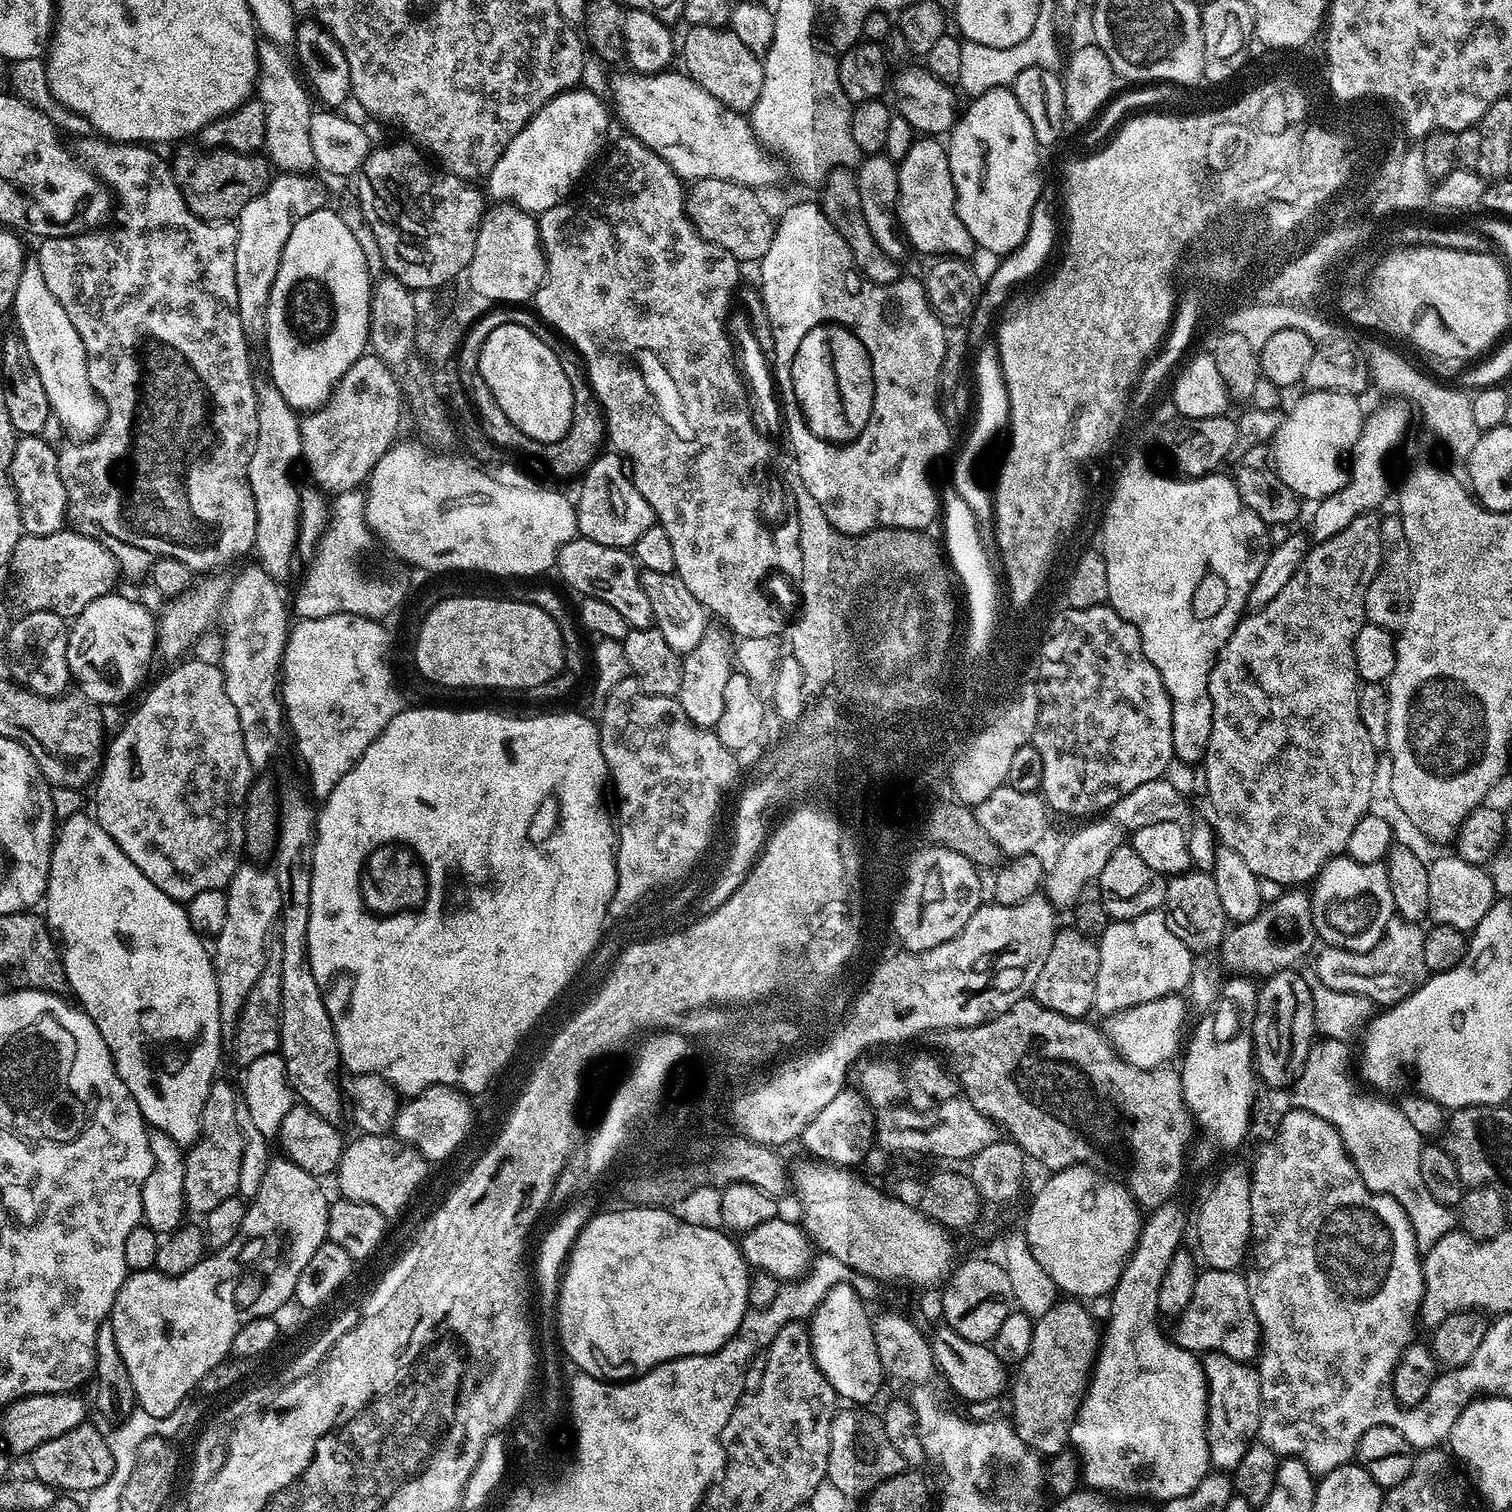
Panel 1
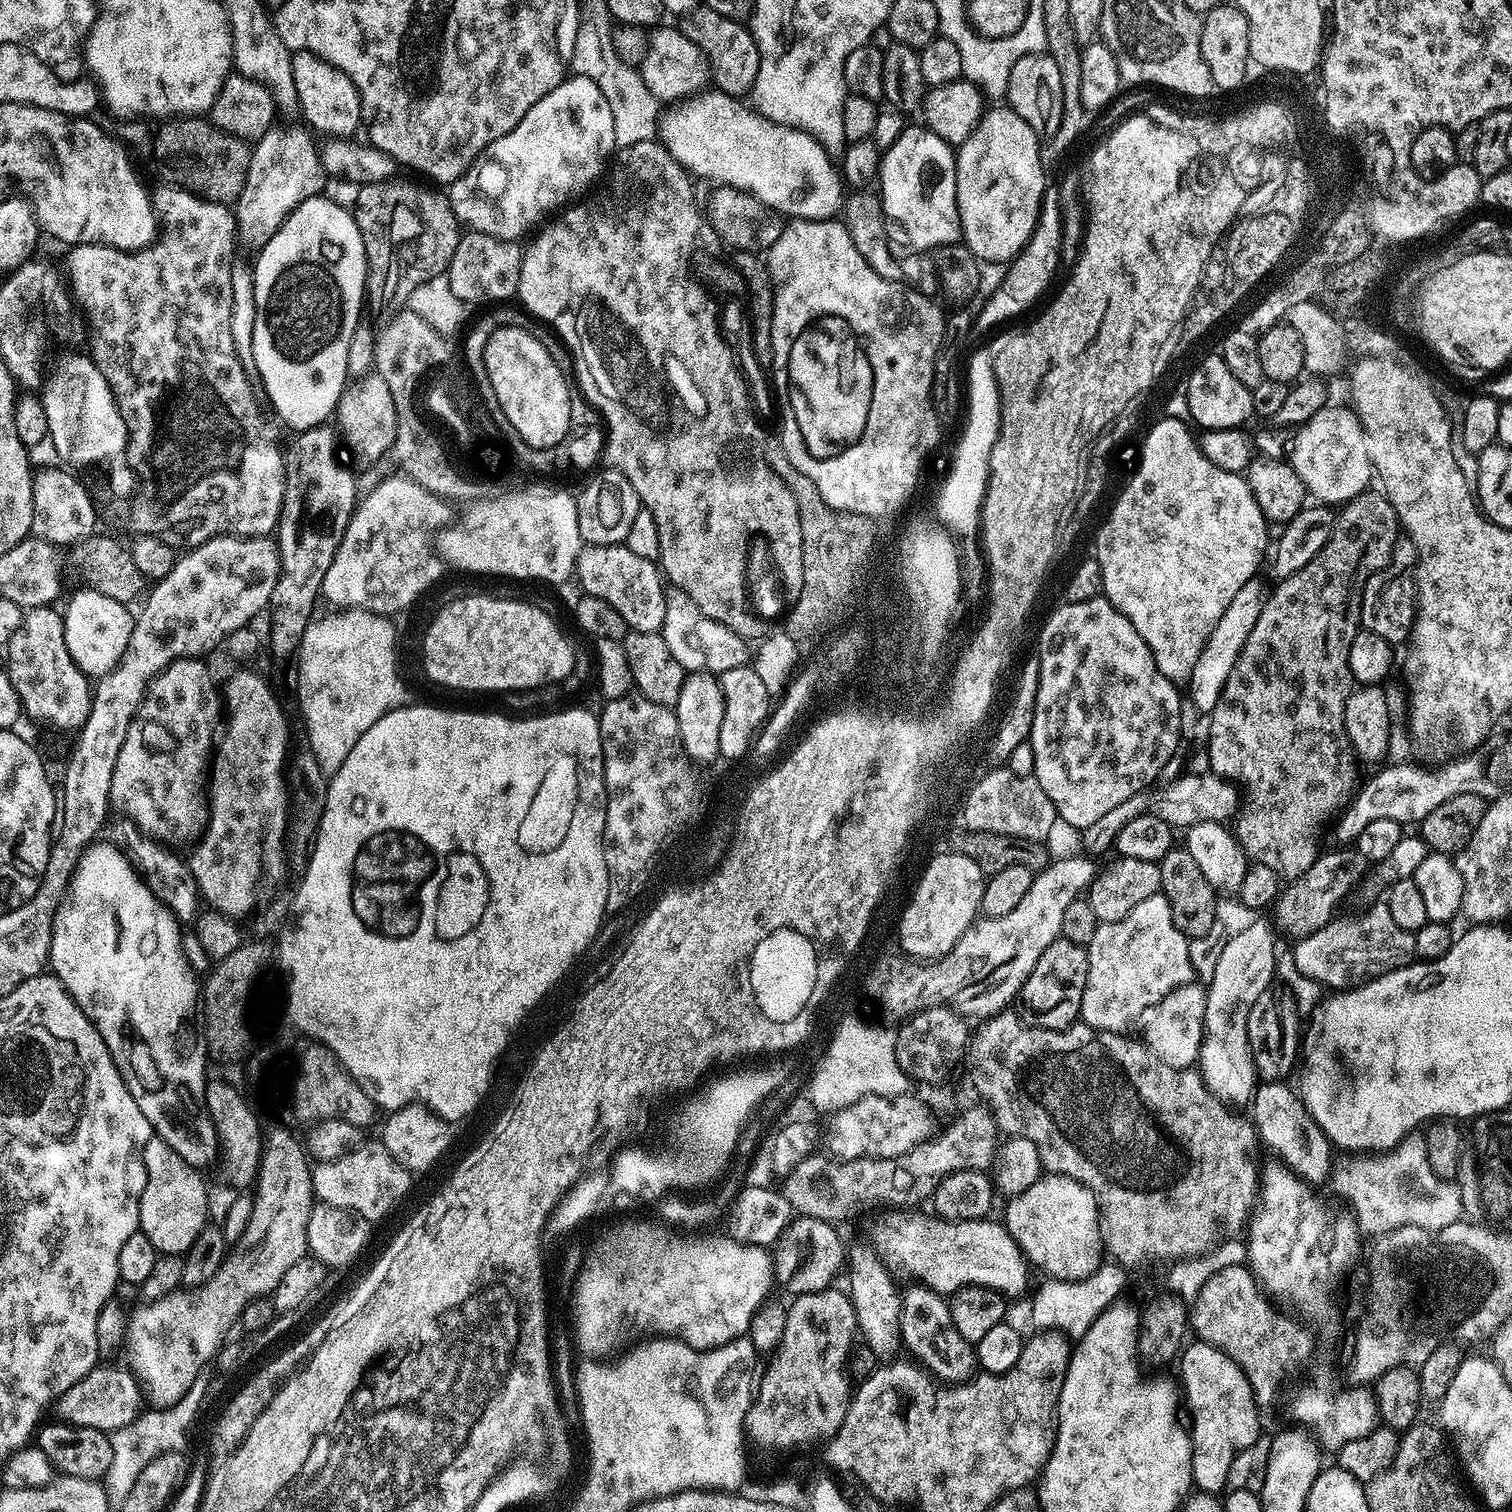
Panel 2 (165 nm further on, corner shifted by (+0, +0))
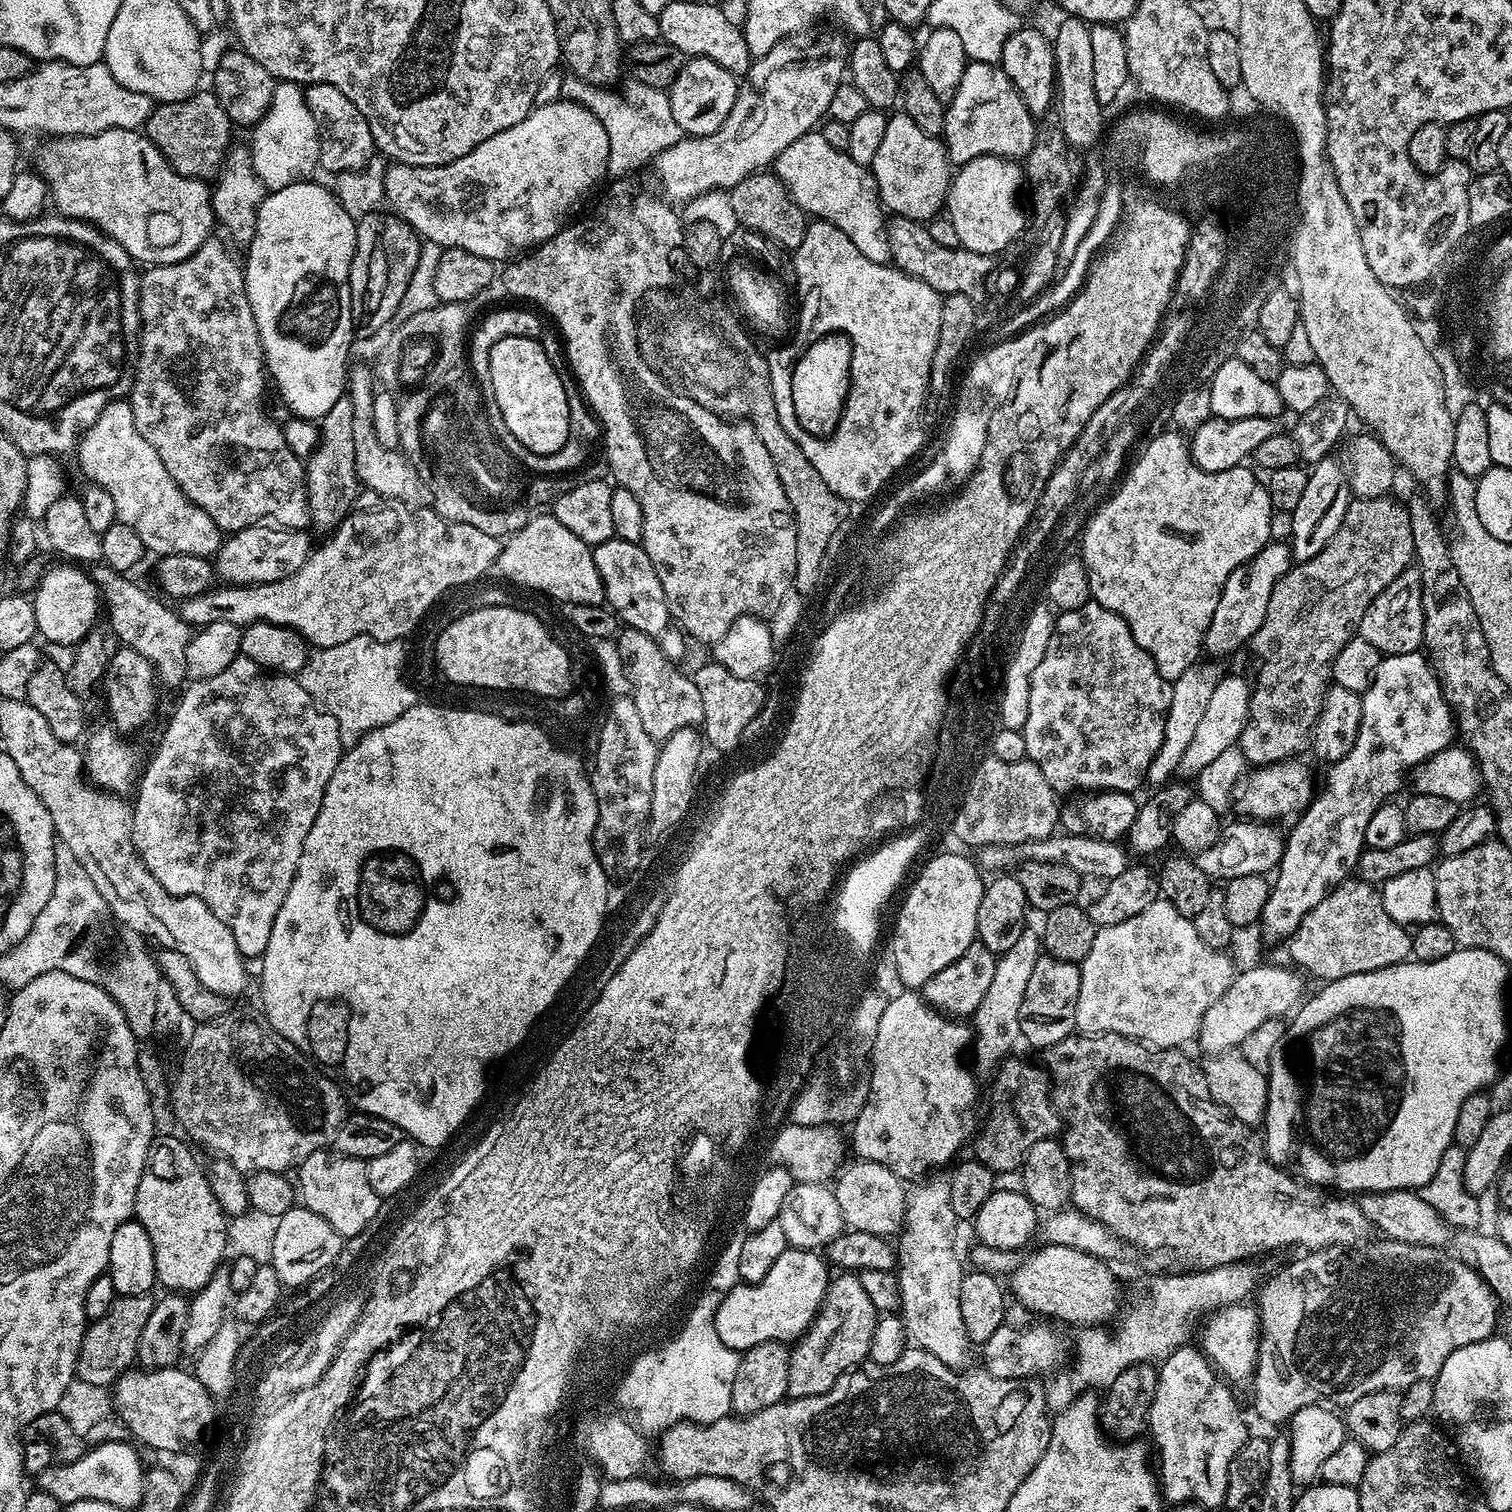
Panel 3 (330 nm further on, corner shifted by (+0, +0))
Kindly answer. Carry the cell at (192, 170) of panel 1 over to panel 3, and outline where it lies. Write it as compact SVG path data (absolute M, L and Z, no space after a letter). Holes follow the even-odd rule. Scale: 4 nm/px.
M197 90L178 102L157 103L142 129L143 135L167 158L173 170L205 182L211 181L220 171L234 140L232 131L234 125L231 118L226 110L222 110L222 102L218 102L215 92L211 90Z

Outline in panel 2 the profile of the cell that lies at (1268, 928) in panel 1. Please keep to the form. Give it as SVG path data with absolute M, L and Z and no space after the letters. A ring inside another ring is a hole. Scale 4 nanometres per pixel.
M1341 847L1341 852L1324 852L1317 855L1314 866L1305 876L1295 877L1292 884L1283 889L1278 897L1278 916L1285 930L1292 938L1314 934L1322 926L1326 926L1337 915L1340 903L1359 886L1364 875L1370 869L1370 861L1363 854L1357 852L1355 847Z

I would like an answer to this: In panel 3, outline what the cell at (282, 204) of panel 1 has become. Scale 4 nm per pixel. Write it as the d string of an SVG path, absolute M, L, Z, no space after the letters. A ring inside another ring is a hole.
M277 83L270 110L251 129L253 168L265 189L275 190L307 181L320 163L320 130L306 106L304 88L299 84Z

